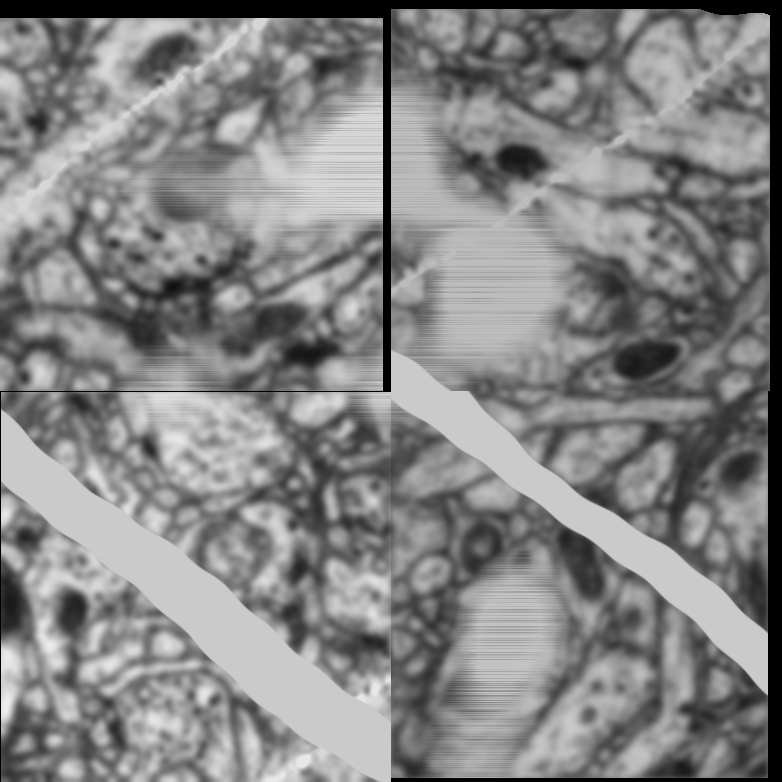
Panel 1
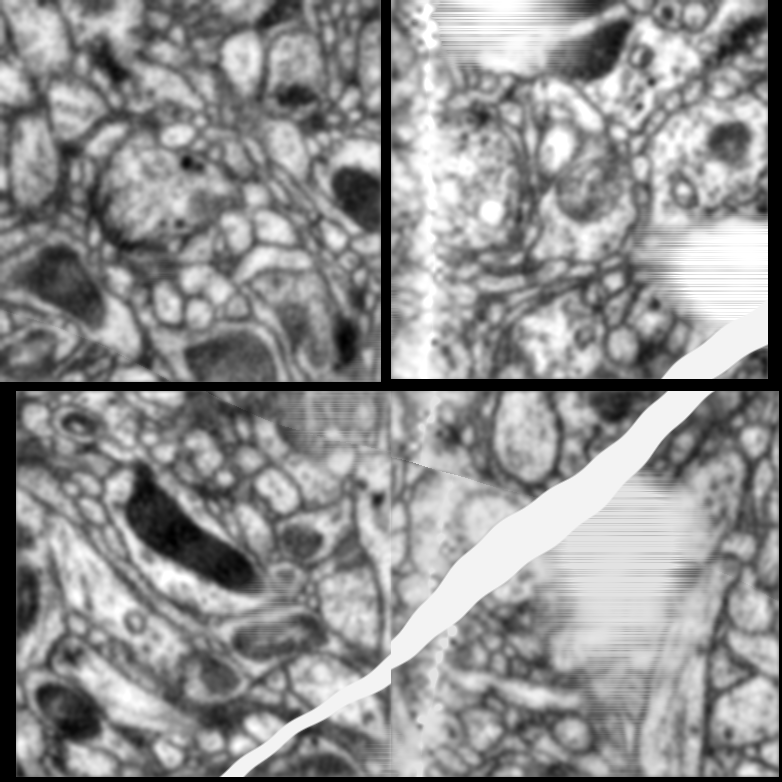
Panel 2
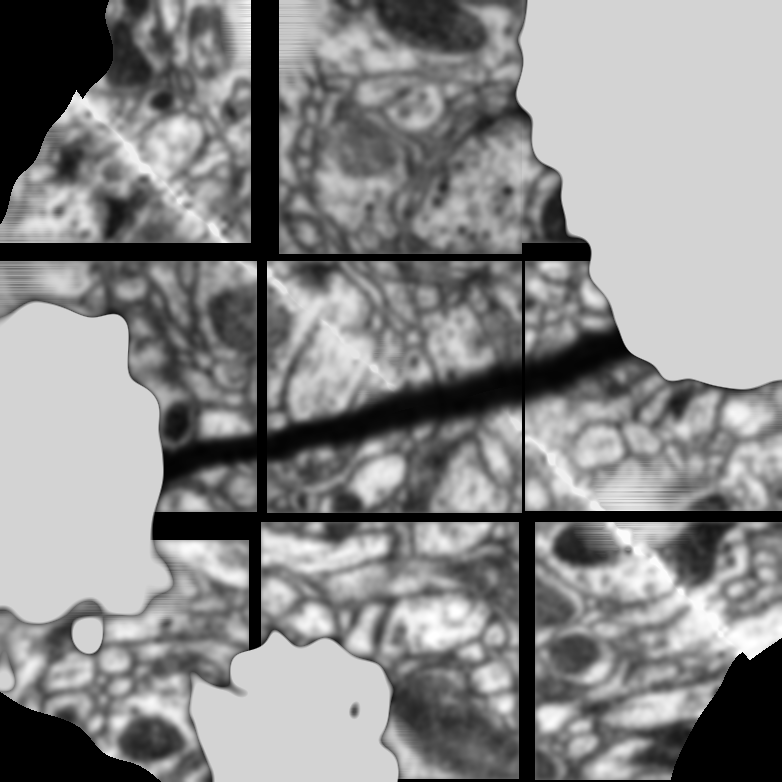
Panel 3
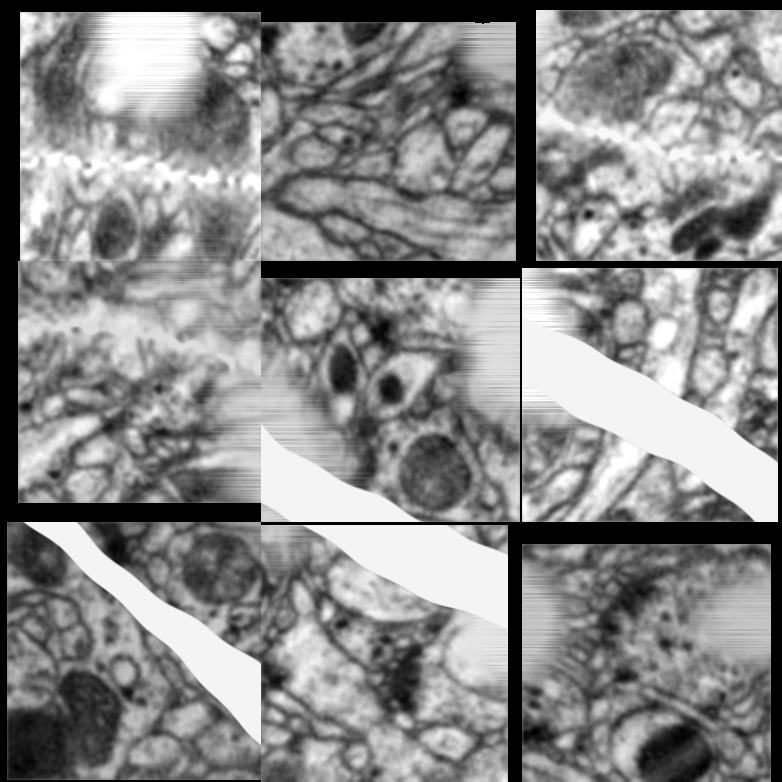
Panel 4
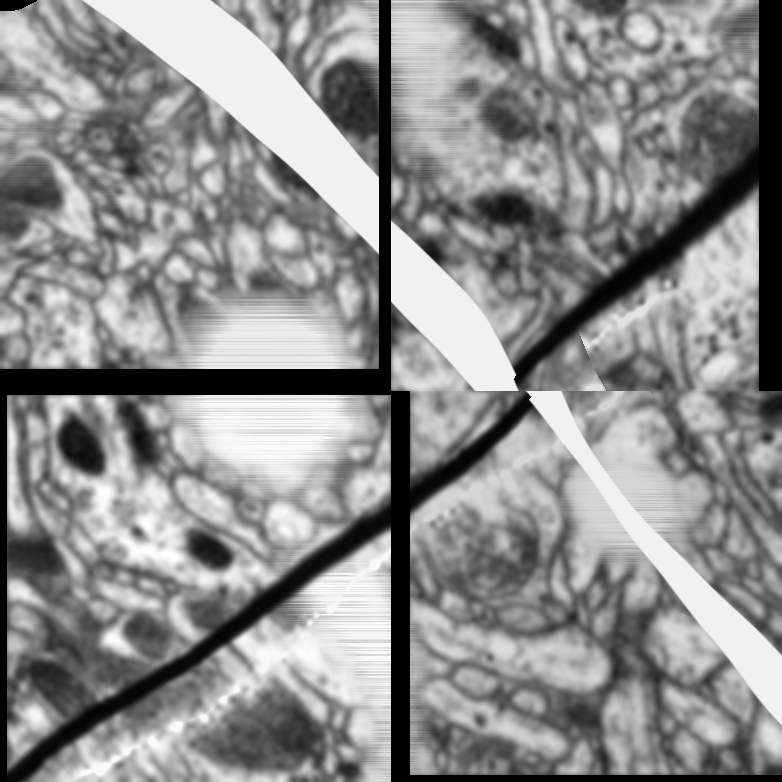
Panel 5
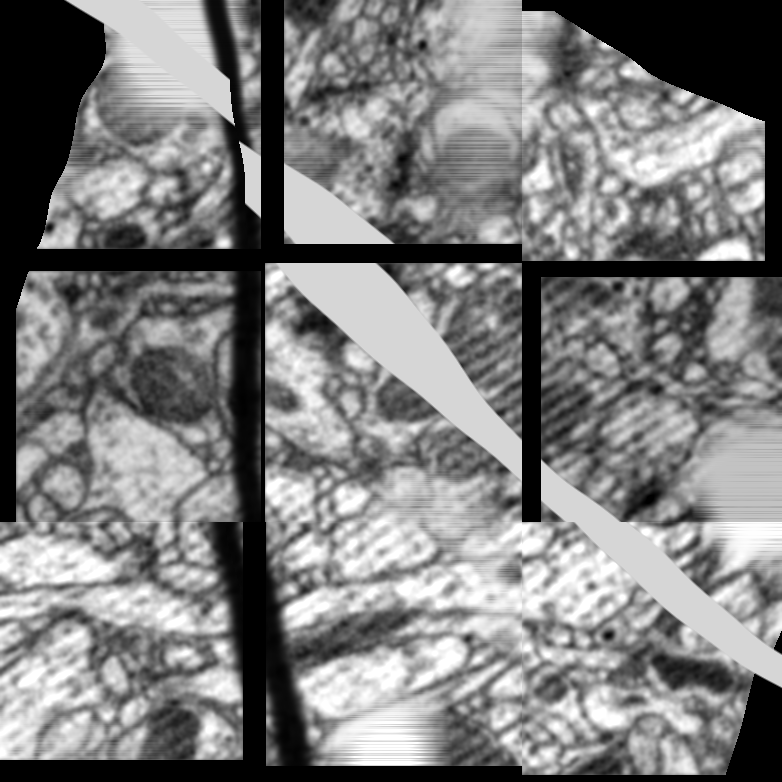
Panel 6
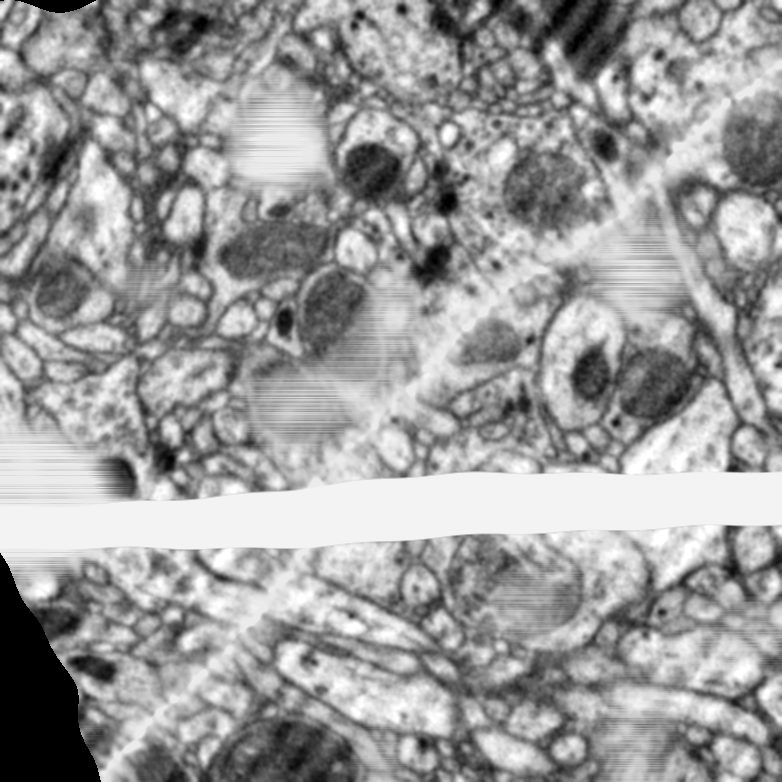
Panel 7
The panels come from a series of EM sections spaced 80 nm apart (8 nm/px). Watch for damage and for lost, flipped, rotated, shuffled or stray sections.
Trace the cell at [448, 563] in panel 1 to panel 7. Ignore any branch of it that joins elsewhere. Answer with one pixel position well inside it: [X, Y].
[232, 426]

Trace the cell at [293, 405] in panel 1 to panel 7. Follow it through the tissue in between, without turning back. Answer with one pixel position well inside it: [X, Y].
[751, 238]

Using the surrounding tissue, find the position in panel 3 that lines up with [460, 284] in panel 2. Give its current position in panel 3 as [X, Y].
[433, 289]

